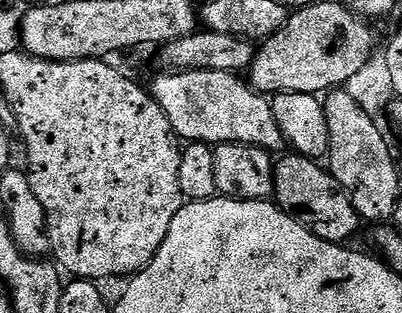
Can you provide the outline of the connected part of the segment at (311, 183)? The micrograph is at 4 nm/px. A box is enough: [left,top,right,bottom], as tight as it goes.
[274,151,362,245]

